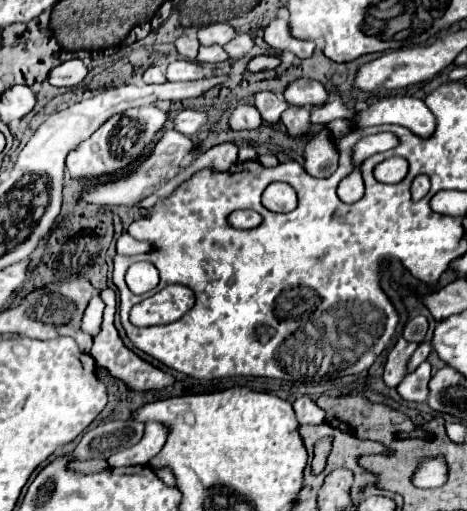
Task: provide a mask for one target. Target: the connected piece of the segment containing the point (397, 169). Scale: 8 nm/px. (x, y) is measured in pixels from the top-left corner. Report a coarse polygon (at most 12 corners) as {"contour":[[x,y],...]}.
{"contour":[[393,156],[375,168],[375,178],[399,184],[409,172],[407,160]]}

